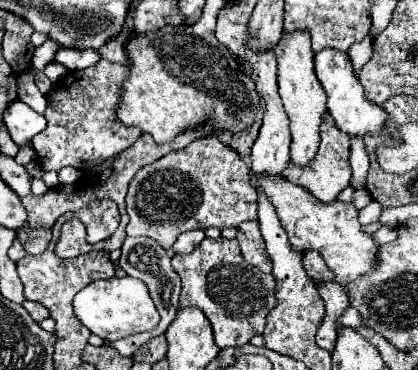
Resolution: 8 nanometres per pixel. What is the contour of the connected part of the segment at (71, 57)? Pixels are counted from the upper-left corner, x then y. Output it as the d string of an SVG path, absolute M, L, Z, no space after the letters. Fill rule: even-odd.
M60 48L54 62L60 62L68 70L78 70L78 68L88 68L90 64L96 64L100 58L102 56L100 56L100 52L96 48L86 48L86 50Z

